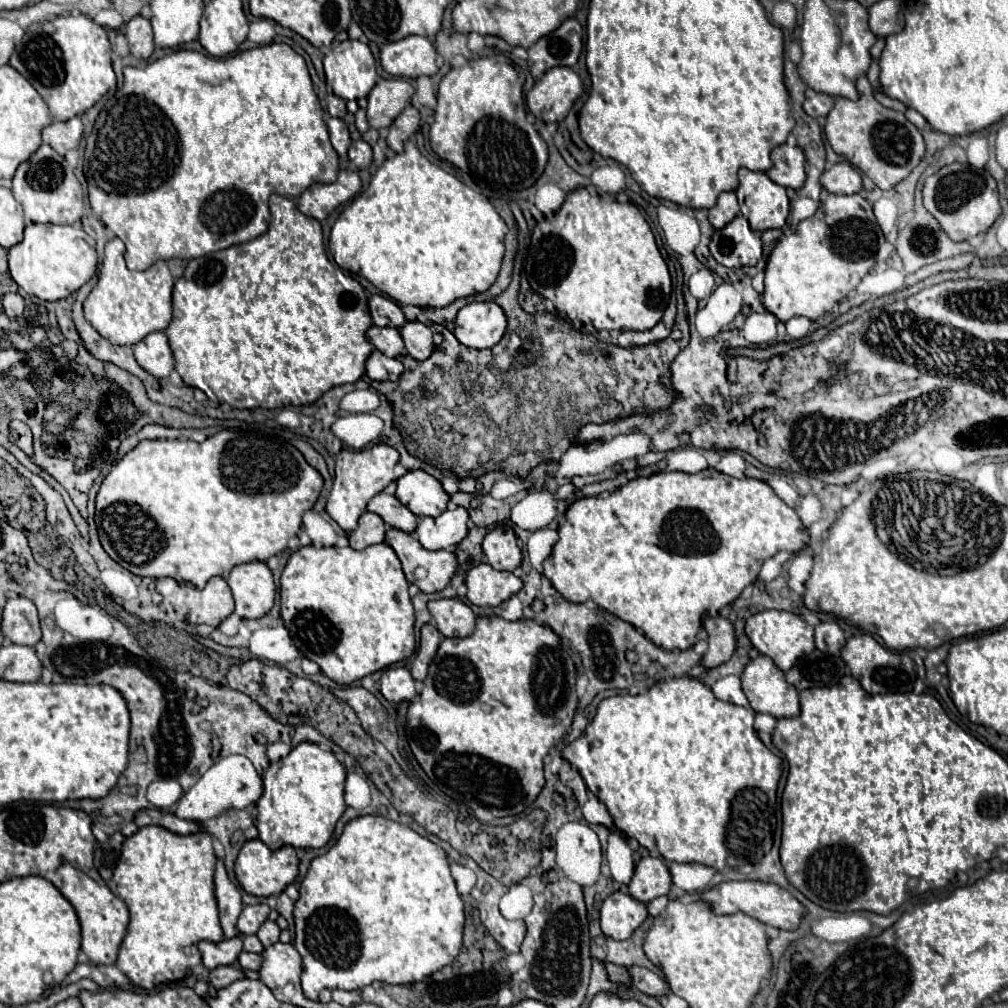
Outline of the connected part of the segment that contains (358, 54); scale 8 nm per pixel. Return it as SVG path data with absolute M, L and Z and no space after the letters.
M359 40L335 42L323 58L327 84L343 100L363 100L377 82L375 60L367 44Z

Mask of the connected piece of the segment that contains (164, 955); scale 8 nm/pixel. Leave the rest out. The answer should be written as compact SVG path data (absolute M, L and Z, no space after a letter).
M143 826L125 838L119 864L107 884L129 908L129 926L115 966L133 986L151 992L161 984L183 980L189 976L187 970L201 962L197 942L201 938L209 942L225 938L219 924L213 874L215 850L205 830L179 836L161 826Z

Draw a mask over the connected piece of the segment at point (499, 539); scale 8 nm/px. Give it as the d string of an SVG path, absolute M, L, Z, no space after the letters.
M493 528L483 538L483 554L487 556L487 562L495 570L513 570L521 564L523 556L517 546L517 536L513 528Z

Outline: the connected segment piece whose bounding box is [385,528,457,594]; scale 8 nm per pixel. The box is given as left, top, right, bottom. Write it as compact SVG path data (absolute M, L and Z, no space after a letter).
M389 528L385 544L389 544L401 560L407 582L419 586L425 594L441 592L455 574L457 558L453 552L425 550L413 534Z

